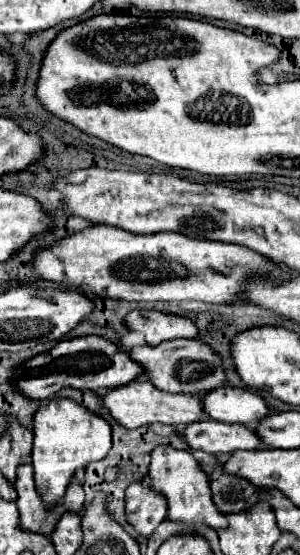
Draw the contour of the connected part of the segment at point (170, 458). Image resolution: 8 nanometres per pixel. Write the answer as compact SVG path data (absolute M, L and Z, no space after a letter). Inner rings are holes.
M160 445L152 451L150 463L150 487L158 489L168 499L168 519L174 523L206 523L214 529L226 527L226 517L216 509L210 497L210 481L202 471L200 463L190 455L190 451L174 449L172 445Z

